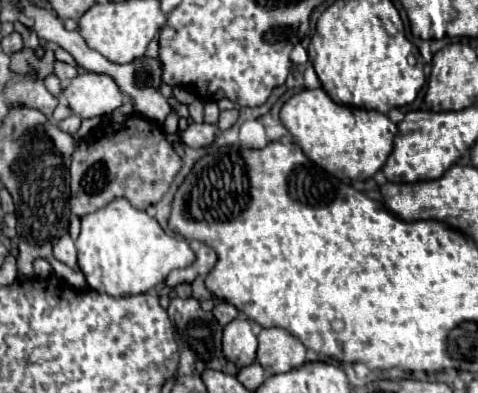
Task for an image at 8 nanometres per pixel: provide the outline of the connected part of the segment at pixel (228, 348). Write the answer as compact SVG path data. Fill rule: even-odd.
M236 318L224 328L222 350L230 362L238 368L250 366L256 360L258 338L252 332L252 324L246 318Z

